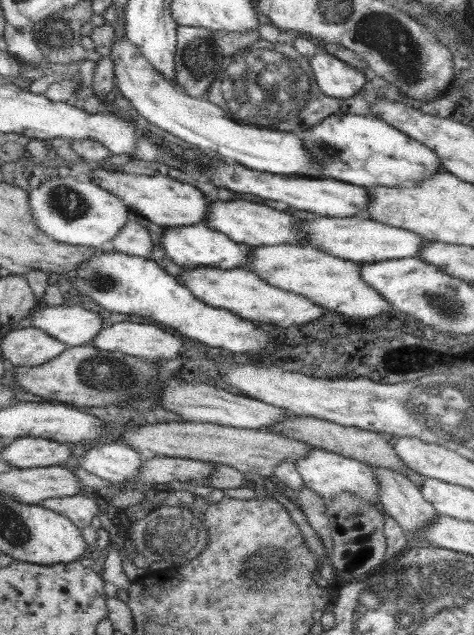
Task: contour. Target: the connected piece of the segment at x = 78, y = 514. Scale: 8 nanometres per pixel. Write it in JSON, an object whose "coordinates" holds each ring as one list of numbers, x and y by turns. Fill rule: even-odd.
{"coordinates":[[95,493,85,494,83,496,64,496,61,498,52,498,38,503,40,508,60,513,69,518,79,529,89,526,93,516,98,514,101,504]]}

